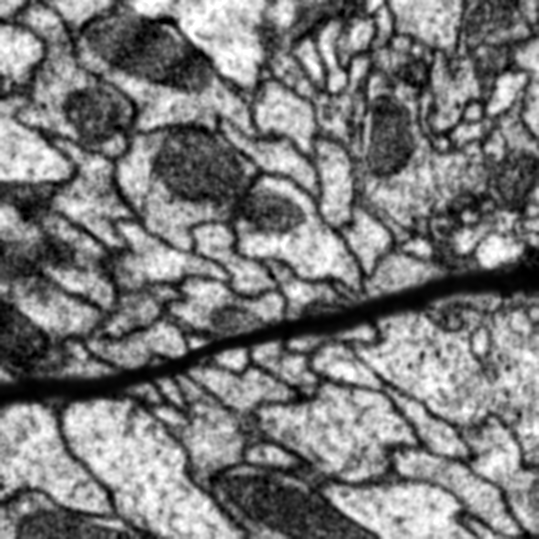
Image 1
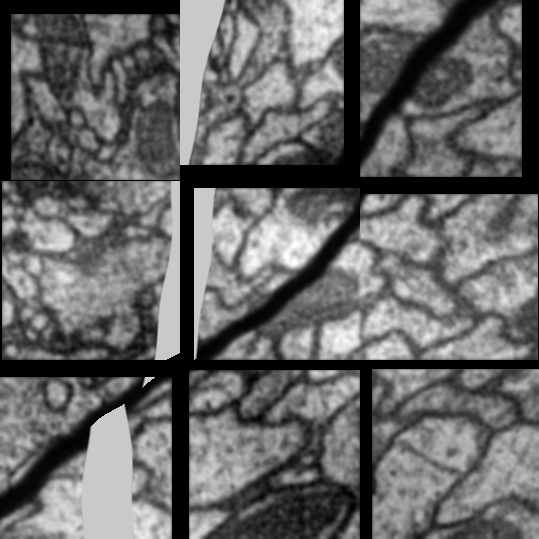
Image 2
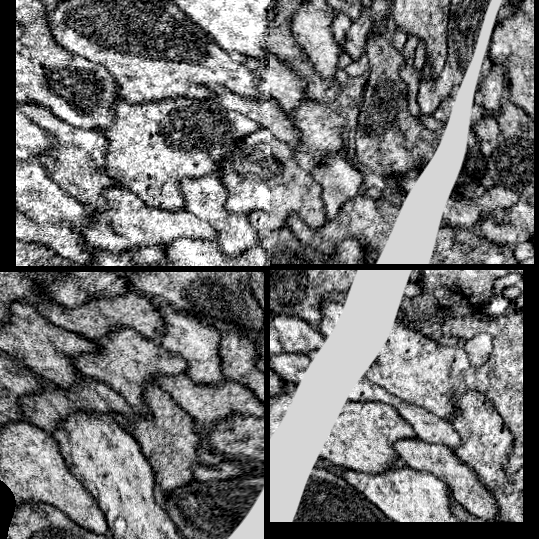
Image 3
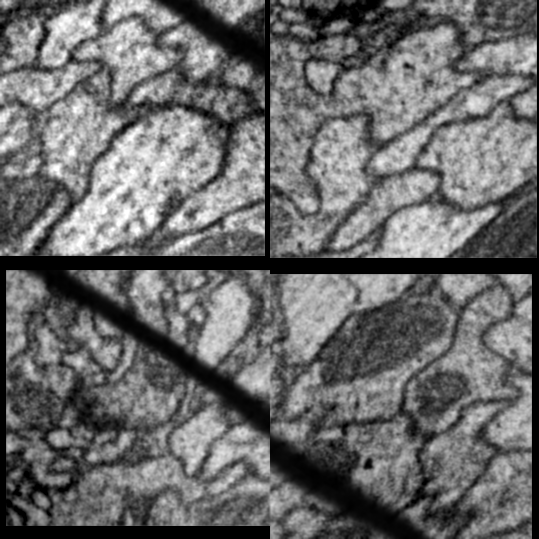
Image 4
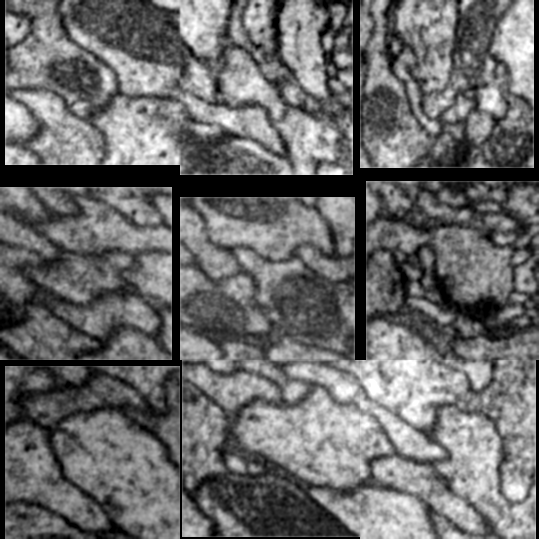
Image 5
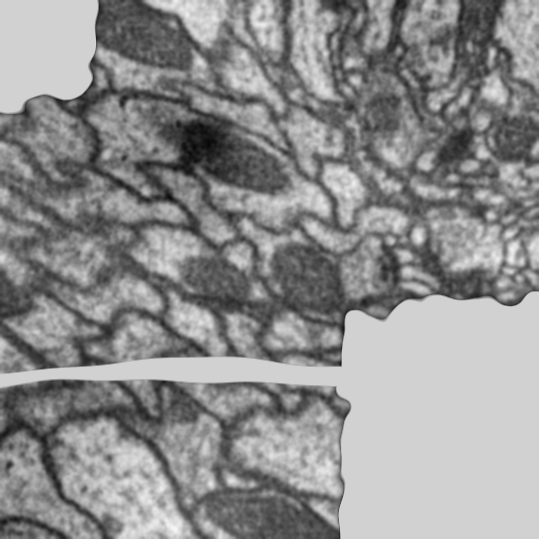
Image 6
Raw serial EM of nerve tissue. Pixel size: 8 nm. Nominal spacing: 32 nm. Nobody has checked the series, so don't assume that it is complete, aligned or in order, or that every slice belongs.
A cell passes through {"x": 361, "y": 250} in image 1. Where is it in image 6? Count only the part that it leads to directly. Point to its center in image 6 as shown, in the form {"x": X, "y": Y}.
{"x": 337, "y": 179}

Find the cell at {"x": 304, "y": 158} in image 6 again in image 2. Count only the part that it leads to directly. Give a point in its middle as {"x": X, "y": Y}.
{"x": 226, "y": 141}

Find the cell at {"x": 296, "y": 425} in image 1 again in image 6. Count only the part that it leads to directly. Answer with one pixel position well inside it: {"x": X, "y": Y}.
{"x": 316, "y": 450}

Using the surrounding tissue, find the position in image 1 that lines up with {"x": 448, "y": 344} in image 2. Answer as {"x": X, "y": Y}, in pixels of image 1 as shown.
{"x": 107, "y": 366}

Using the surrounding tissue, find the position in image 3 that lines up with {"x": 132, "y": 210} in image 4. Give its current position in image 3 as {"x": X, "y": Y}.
{"x": 124, "y": 510}

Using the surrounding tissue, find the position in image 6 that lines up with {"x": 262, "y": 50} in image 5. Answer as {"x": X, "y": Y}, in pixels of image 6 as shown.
{"x": 269, "y": 51}

